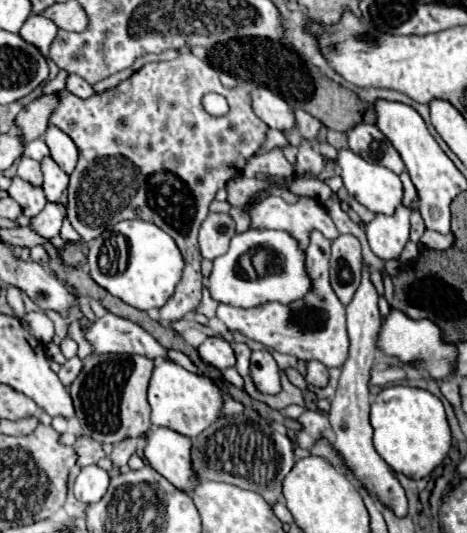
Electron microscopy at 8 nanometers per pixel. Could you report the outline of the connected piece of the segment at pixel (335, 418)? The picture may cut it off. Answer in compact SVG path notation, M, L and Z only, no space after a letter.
M364 264L364 274L362 282L352 298L352 302L346 306L346 324L348 324L348 338L350 338L350 348L348 348L348 358L342 366L342 376L338 382L336 396L332 398L332 406L328 412L332 430L336 434L334 448L340 452L344 464L354 472L354 476L372 492L378 496L380 502L388 504L396 516L404 516L408 510L406 494L398 480L394 478L394 472L390 466L376 454L372 446L372 426L370 426L370 392L368 392L368 378L370 378L370 368L374 364L374 356L378 354L376 348L376 336L380 330L380 310L378 310L378 292L370 280L370 266Z

